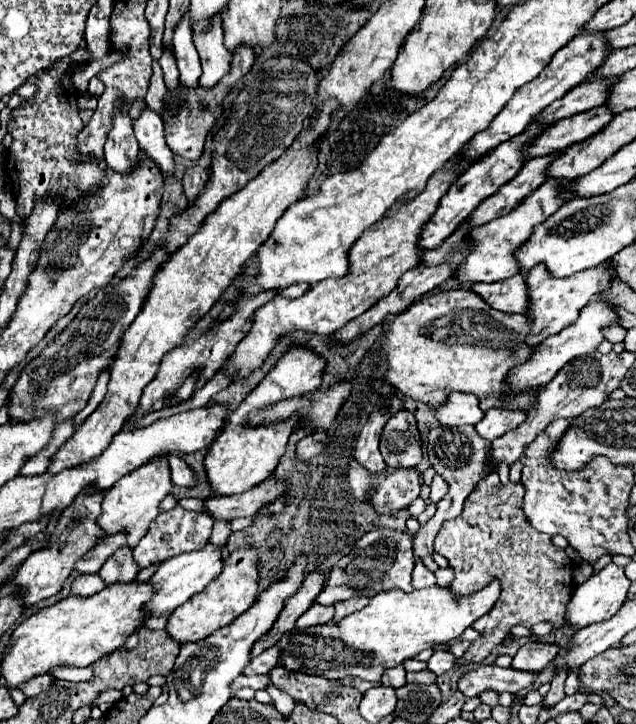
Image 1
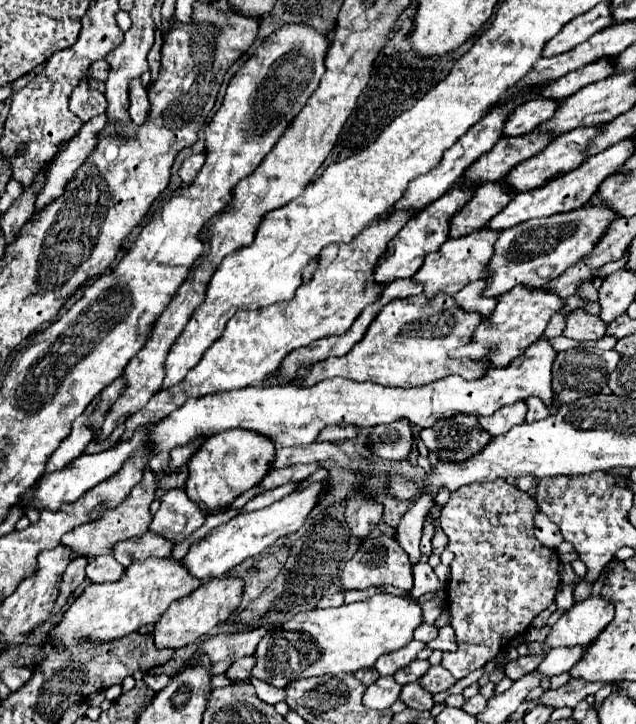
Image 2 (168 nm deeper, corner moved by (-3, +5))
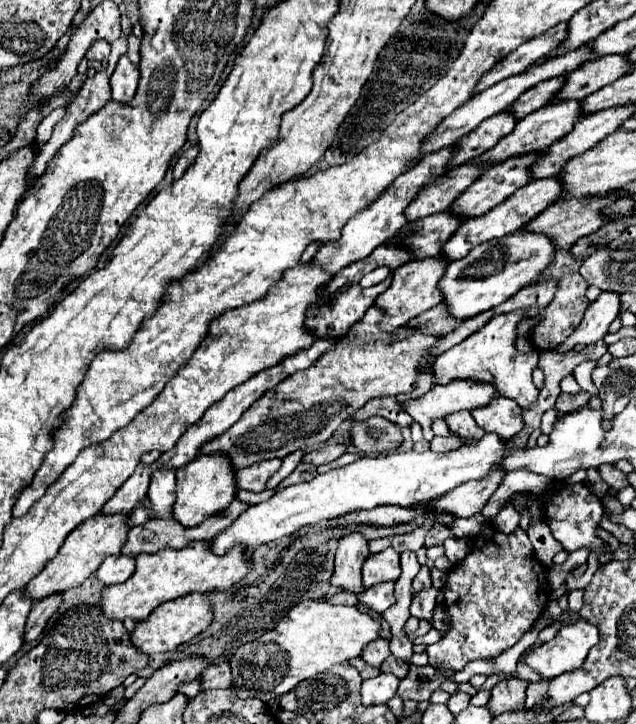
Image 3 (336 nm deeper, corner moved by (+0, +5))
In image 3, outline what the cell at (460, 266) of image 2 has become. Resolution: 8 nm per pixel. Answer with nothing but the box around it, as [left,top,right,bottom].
[375,255,449,331]

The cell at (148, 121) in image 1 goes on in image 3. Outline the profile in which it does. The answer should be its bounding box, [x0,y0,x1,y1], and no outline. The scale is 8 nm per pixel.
[111,55,139,105]

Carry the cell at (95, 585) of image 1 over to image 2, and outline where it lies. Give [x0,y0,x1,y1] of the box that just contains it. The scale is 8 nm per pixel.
[86,555,126,583]

